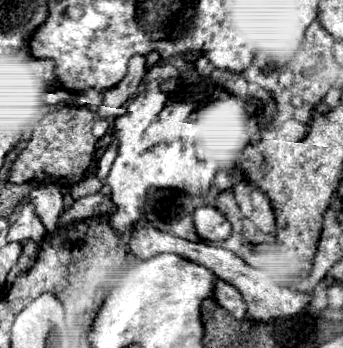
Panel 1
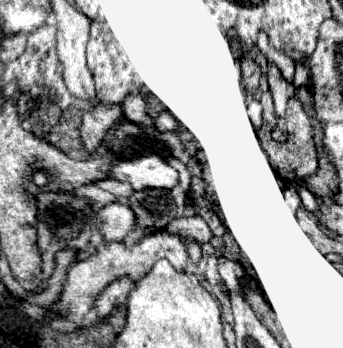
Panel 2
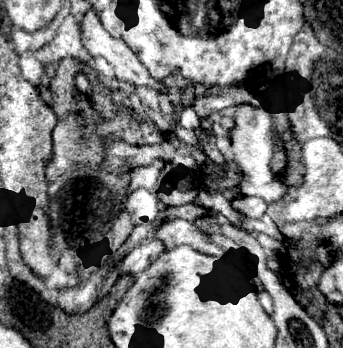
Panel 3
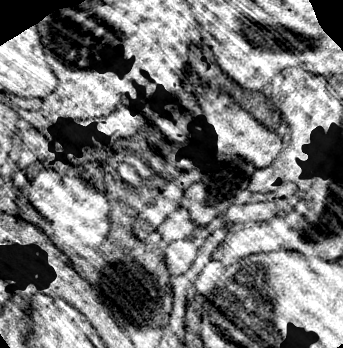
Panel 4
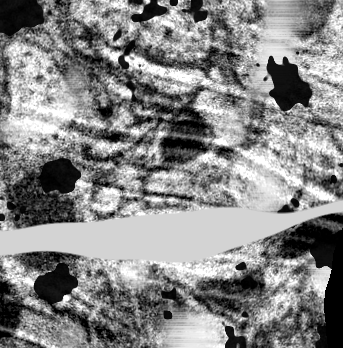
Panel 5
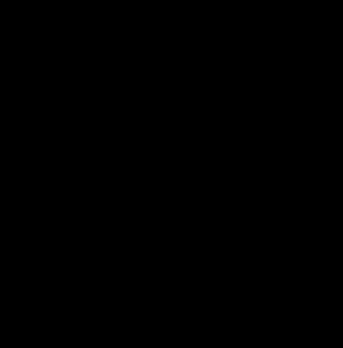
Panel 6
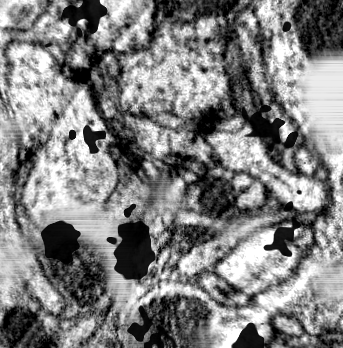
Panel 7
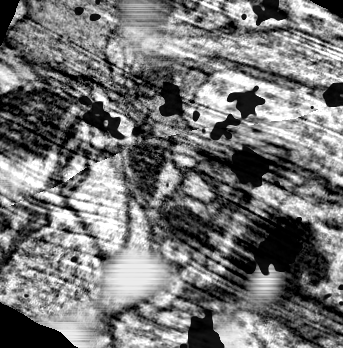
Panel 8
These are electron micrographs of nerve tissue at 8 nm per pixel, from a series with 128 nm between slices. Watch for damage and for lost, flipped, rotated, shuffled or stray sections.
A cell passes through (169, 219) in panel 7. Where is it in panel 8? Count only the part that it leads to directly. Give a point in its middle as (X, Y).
(183, 162)

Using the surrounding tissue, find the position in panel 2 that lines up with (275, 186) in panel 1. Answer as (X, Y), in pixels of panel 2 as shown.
(35, 192)

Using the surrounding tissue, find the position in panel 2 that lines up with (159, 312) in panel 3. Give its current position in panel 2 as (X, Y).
(151, 330)

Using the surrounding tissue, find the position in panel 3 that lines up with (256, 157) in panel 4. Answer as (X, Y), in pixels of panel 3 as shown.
(246, 179)

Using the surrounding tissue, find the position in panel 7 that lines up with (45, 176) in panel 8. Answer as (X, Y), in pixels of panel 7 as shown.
(209, 305)

